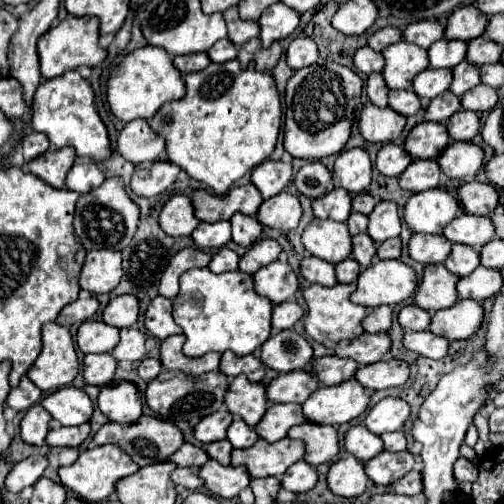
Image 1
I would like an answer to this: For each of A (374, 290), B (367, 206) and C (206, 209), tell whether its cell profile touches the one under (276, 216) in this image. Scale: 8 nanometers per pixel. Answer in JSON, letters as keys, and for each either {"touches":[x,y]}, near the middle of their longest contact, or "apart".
{"A":"apart","B":"apart","C":{"touches":[258,207]}}

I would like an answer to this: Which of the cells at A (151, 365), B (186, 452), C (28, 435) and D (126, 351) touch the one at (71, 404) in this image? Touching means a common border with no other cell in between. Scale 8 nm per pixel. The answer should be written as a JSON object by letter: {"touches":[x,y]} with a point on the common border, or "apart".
{"A":"apart","B":"apart","C":{"touches":[45,410]},"D":"apart"}

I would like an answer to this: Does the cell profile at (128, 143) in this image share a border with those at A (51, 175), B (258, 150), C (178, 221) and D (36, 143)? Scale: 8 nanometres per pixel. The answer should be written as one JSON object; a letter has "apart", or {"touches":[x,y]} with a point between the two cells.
{"A":"apart","B":{"touches":[159,135]},"C":"apart","D":"apart"}

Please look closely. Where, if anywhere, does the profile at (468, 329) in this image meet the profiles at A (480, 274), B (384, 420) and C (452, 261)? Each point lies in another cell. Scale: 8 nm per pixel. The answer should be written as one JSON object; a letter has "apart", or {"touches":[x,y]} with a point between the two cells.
{"A":{"touches":[470,298]},"B":"apart","C":"apart"}

